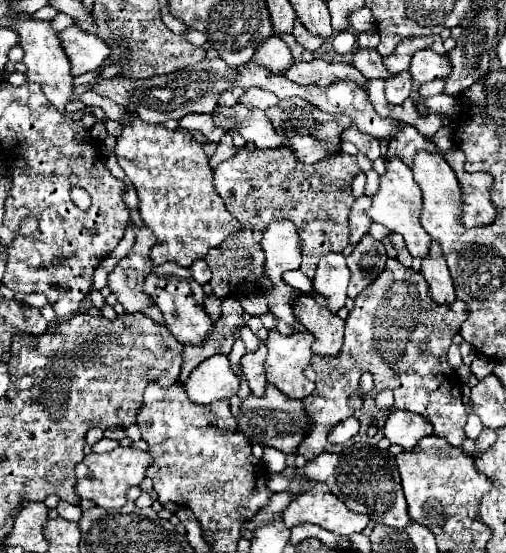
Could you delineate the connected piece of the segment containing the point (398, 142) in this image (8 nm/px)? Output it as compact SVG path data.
M401 125L401 131L389 139L389 153L397 155L405 165L411 167L417 151L435 151L435 143L423 137L413 125Z

